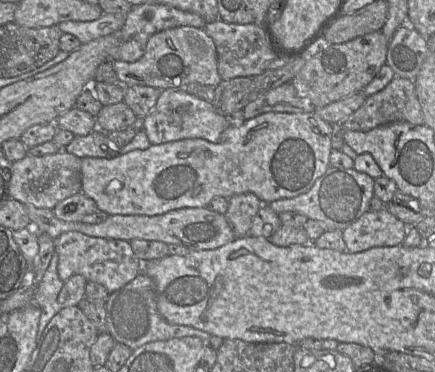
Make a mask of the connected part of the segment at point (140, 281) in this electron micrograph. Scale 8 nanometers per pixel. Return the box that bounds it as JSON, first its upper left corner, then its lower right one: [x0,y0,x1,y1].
[104,272,212,350]

